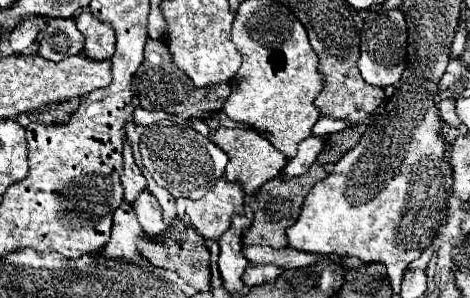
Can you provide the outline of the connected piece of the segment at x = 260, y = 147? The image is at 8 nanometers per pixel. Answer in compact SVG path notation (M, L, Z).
M217 127L211 129L209 139L221 147L227 155L229 155L229 163L227 163L227 173L225 179L231 183L239 183L243 193L247 197L251 197L265 181L277 177L281 173L281 169L287 165L287 157L283 153L279 153L265 137L261 137L257 131L251 129L227 129L227 127Z

